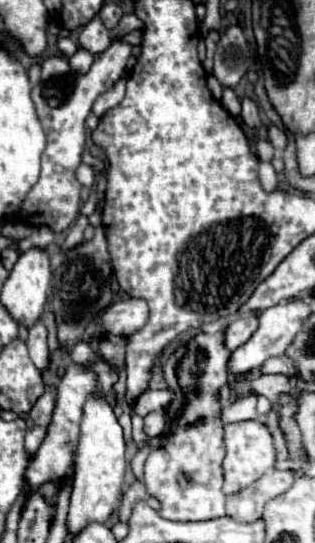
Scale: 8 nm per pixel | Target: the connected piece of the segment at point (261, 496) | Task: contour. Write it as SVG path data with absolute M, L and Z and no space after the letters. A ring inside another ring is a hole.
M274 469L272 473L260 477L248 489L230 495L226 501L226 515L240 523L258 521L262 519L266 503L284 493L286 489L290 489L292 483L294 483L294 471Z

